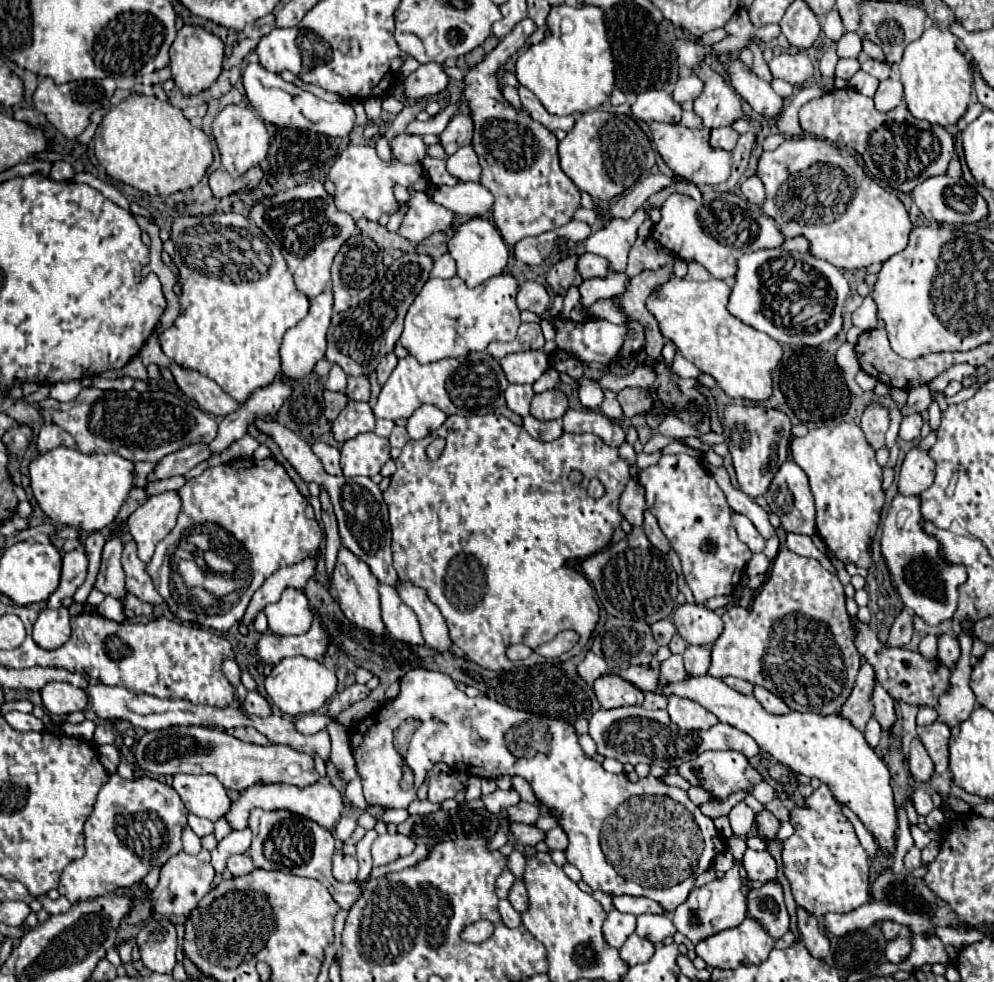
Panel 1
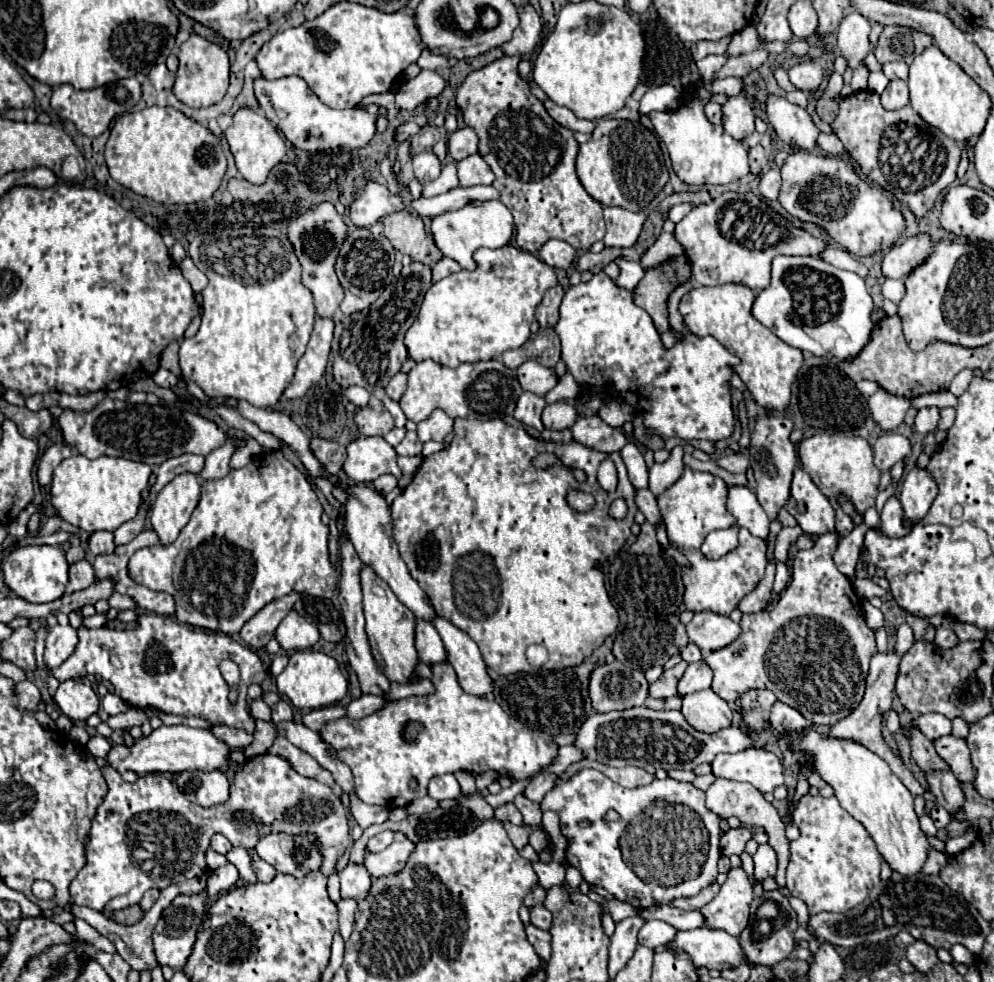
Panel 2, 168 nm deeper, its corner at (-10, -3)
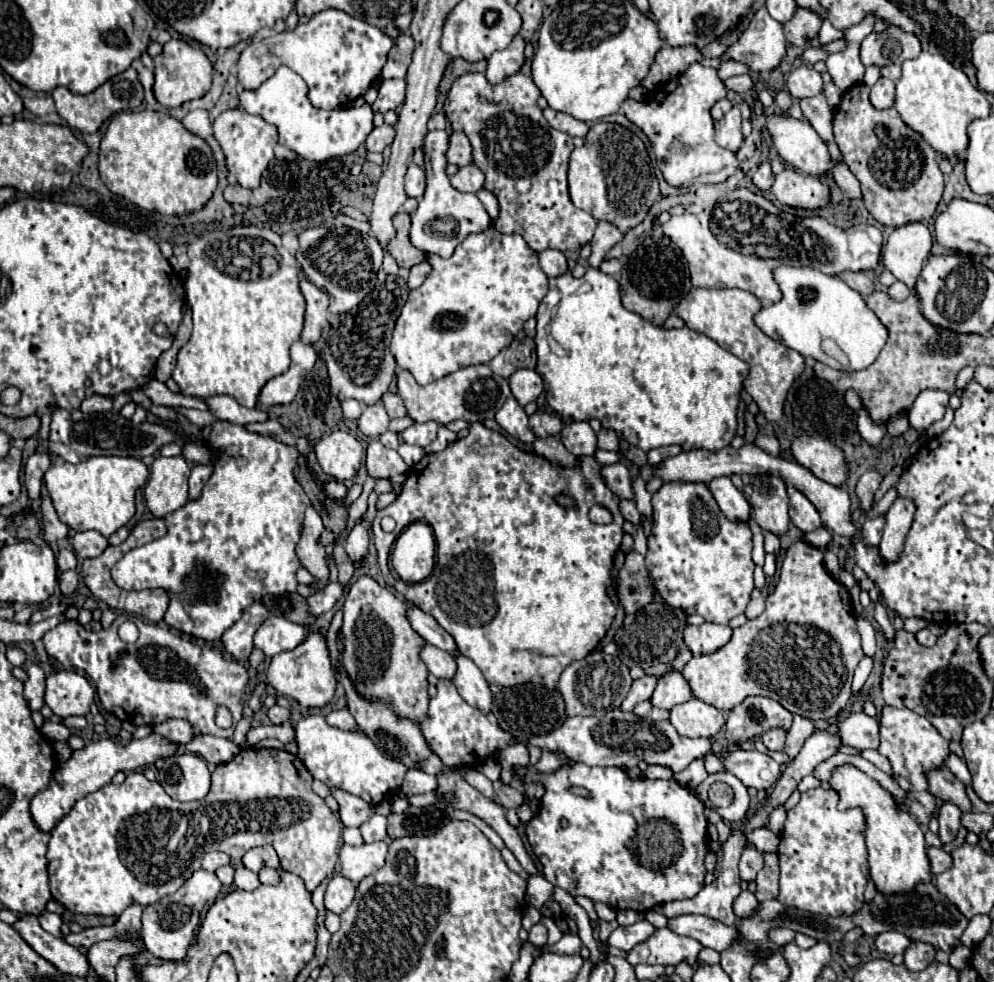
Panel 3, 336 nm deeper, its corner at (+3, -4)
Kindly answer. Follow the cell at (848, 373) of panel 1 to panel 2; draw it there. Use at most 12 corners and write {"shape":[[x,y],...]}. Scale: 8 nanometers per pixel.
{"shape":[[880,388],[868,398],[878,426],[902,424],[910,400]]}

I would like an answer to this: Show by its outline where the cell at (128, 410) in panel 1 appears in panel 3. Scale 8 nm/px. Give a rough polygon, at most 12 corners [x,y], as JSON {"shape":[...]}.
{"shape":[[55,409],[49,443],[147,457],[177,435],[121,413]]}

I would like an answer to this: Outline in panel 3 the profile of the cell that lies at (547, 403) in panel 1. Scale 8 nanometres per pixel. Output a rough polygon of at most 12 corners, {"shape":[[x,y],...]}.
{"shape":[[537,411],[529,417],[535,437],[561,431],[563,423],[553,411]]}

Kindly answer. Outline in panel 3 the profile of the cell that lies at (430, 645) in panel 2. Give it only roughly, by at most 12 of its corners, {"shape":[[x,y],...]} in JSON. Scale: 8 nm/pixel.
{"shape":[[423,647],[423,661],[437,679],[453,679],[455,657]]}

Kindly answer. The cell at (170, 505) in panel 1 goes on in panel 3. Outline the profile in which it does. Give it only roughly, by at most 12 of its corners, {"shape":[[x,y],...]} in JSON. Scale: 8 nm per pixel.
{"shape":[[183,455],[157,457],[145,485],[149,511],[163,519],[187,503]]}

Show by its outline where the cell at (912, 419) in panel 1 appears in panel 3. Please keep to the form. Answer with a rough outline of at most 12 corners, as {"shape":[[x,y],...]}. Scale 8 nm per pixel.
{"shape":[[937,389],[917,395],[909,425],[925,431],[945,415],[949,395]]}

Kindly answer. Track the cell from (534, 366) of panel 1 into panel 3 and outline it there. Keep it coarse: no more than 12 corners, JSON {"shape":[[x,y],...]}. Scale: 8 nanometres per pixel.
{"shape":[[517,369],[509,377],[521,407],[537,401],[543,379],[537,371]]}

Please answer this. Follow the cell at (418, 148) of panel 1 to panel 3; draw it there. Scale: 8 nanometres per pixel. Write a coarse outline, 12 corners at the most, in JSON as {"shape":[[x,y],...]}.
{"shape":[[411,163],[405,193],[421,199],[425,193],[425,171]]}

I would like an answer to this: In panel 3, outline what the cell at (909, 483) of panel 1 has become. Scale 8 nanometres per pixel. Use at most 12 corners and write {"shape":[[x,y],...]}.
{"shape":[[897,499],[879,543],[885,563],[899,561],[915,505]]}

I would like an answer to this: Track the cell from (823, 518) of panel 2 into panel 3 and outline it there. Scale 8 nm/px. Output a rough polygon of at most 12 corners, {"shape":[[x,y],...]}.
{"shape":[[787,485],[789,515],[805,533],[823,521],[815,505],[793,485]]}

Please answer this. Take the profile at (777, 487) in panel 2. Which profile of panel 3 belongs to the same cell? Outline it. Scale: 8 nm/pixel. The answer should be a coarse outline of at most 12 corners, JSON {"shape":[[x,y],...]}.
{"shape":[[755,475],[751,503],[761,529],[777,537],[791,525],[779,477]]}

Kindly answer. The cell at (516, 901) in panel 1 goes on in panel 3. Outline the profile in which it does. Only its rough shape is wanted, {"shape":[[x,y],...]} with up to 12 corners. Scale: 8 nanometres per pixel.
{"shape":[[533,925],[529,931],[529,943],[543,947],[547,943],[547,927]]}

